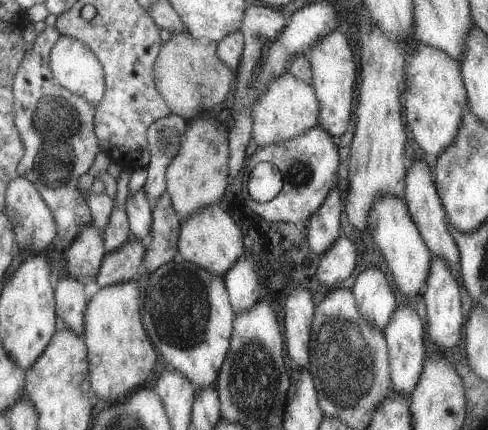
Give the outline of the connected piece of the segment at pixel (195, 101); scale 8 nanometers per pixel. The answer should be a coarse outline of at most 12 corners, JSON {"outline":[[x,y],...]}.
{"outline":[[188,30],[162,44],[154,83],[174,115],[216,117],[235,74]]}

